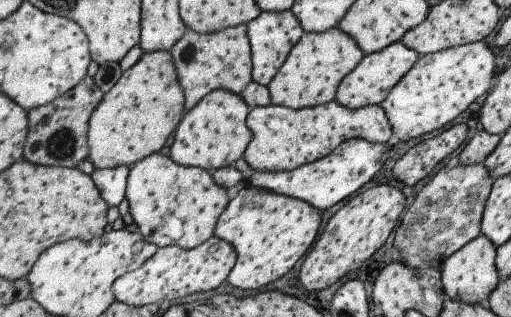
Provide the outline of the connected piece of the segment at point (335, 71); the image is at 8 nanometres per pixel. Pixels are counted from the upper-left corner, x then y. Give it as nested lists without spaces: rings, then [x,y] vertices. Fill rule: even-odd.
[[[339,27],[325,32],[304,32],[278,73],[267,85],[271,103],[292,109],[312,108],[335,99],[340,82],[363,60],[363,49]]]

